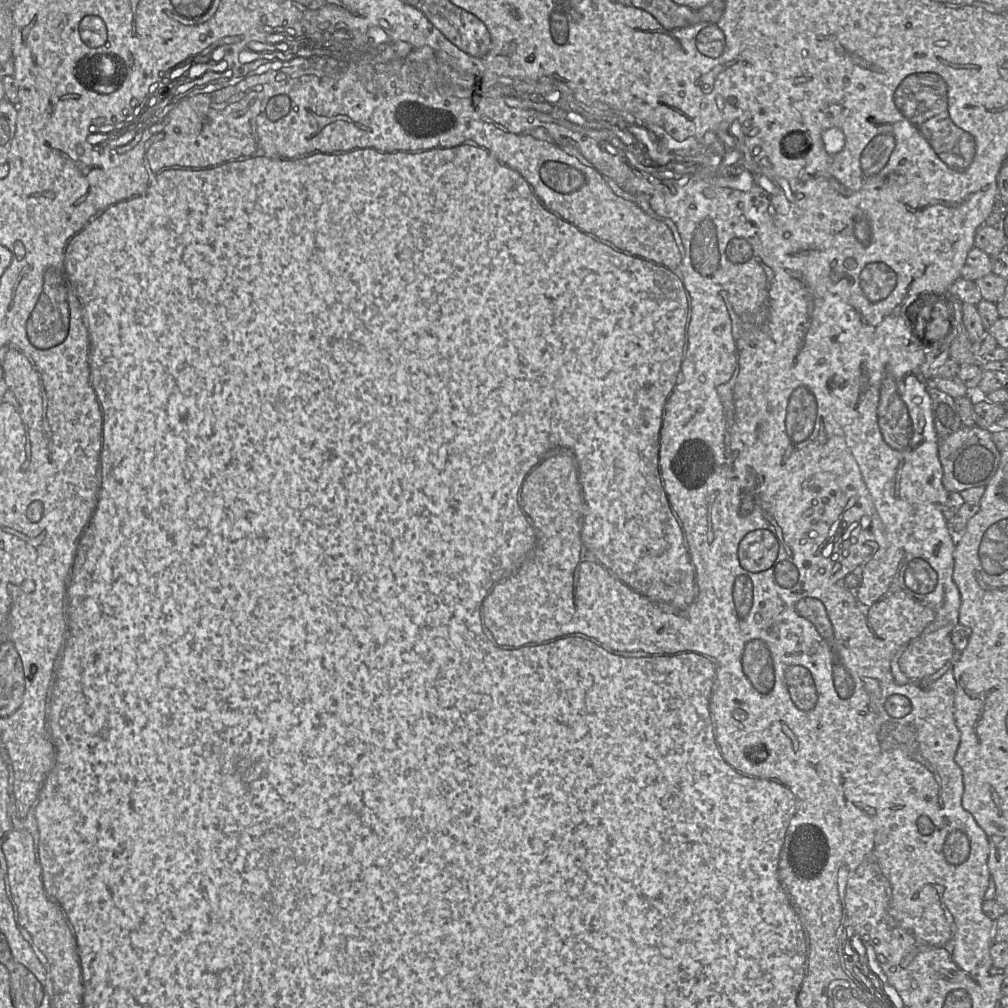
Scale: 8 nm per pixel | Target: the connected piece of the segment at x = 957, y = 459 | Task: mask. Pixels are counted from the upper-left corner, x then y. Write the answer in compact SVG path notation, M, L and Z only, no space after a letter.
M962 426L954 433L939 439L939 459L943 468L942 483L950 492L984 486L995 475L1000 462L1000 452L992 441L991 431L978 426Z

